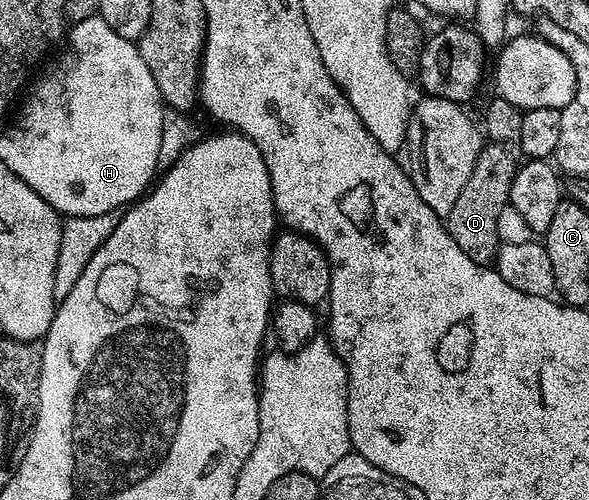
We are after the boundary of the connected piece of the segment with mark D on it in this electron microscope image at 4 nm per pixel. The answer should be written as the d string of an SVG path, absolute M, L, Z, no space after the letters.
M497 143L481 146L478 161L474 161L474 173L470 173L470 181L466 181L458 201L454 201L454 209L447 213L446 226L450 237L454 237L458 249L462 249L470 261L488 265L496 258L496 251L501 244L498 215L509 204L510 185L516 176L517 166L517 156L509 148Z

